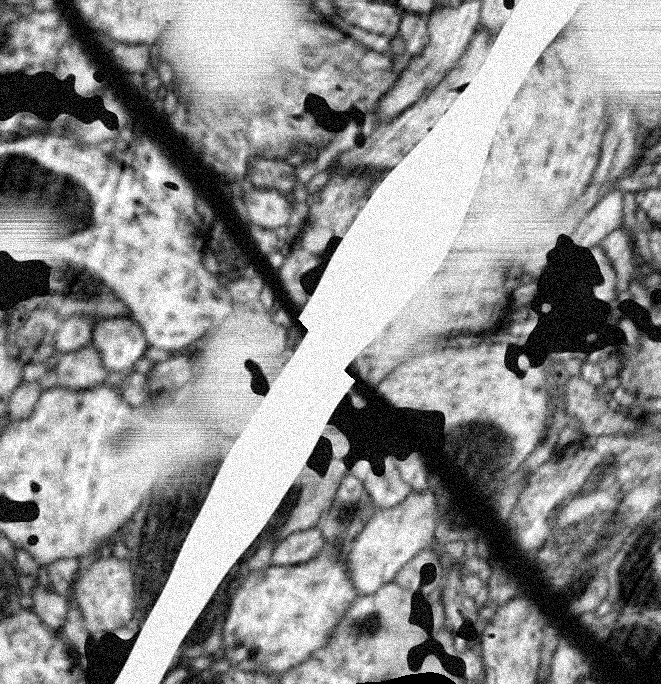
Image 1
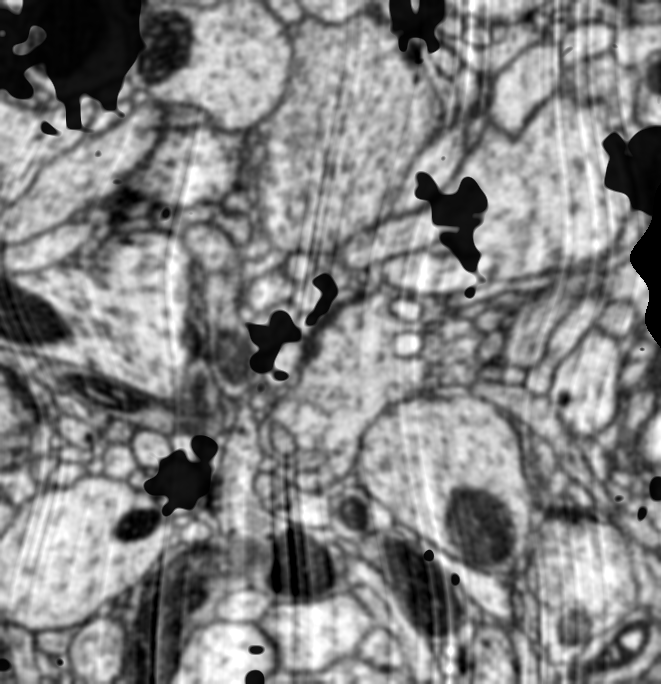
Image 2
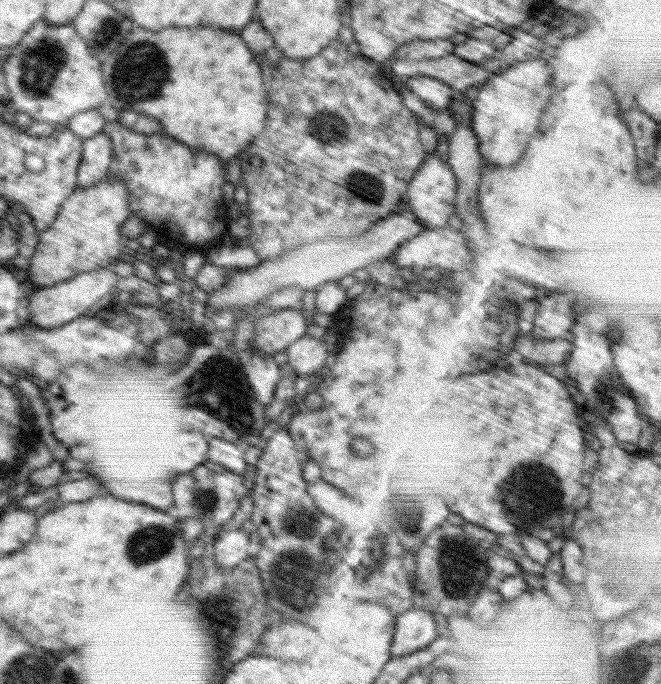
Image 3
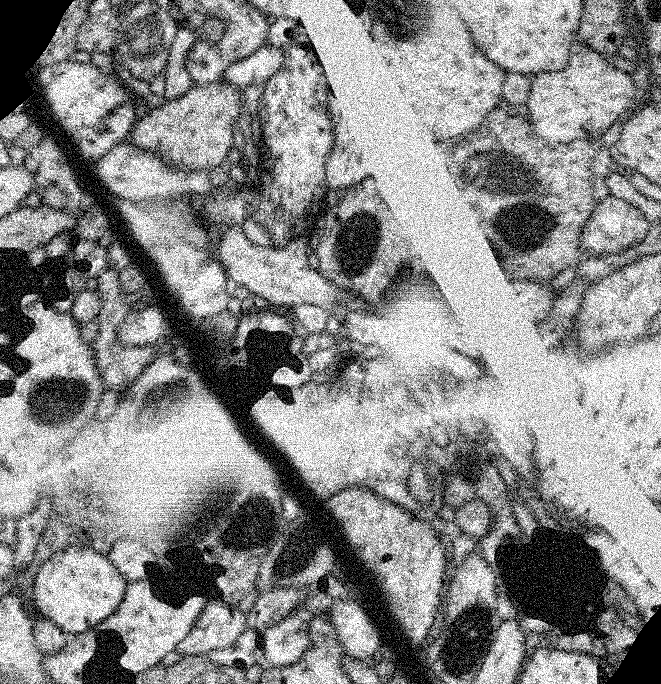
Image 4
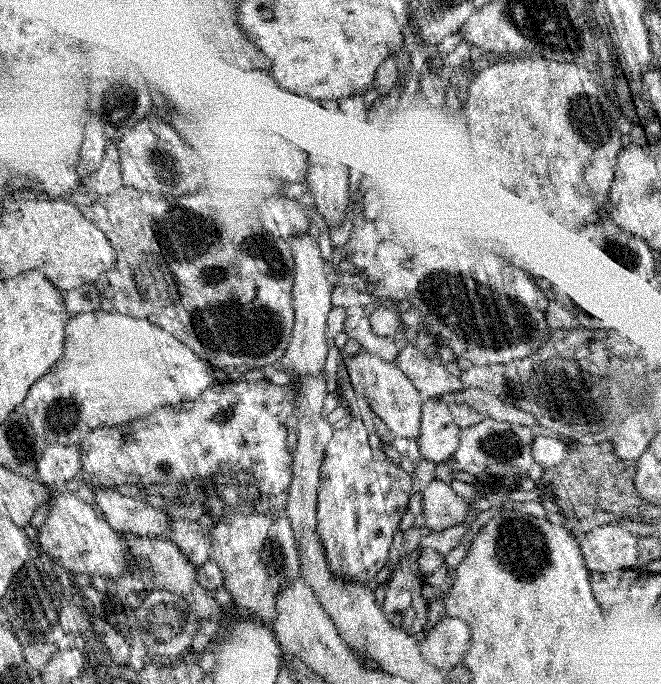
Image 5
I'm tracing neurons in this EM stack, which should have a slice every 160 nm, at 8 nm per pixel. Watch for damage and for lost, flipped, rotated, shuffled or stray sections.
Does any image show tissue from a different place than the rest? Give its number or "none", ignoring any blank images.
none

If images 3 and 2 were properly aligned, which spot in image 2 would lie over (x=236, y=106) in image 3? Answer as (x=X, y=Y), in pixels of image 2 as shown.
(x=259, y=92)

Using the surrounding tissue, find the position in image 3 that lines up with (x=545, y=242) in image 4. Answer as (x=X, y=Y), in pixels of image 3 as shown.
(x=402, y=160)

